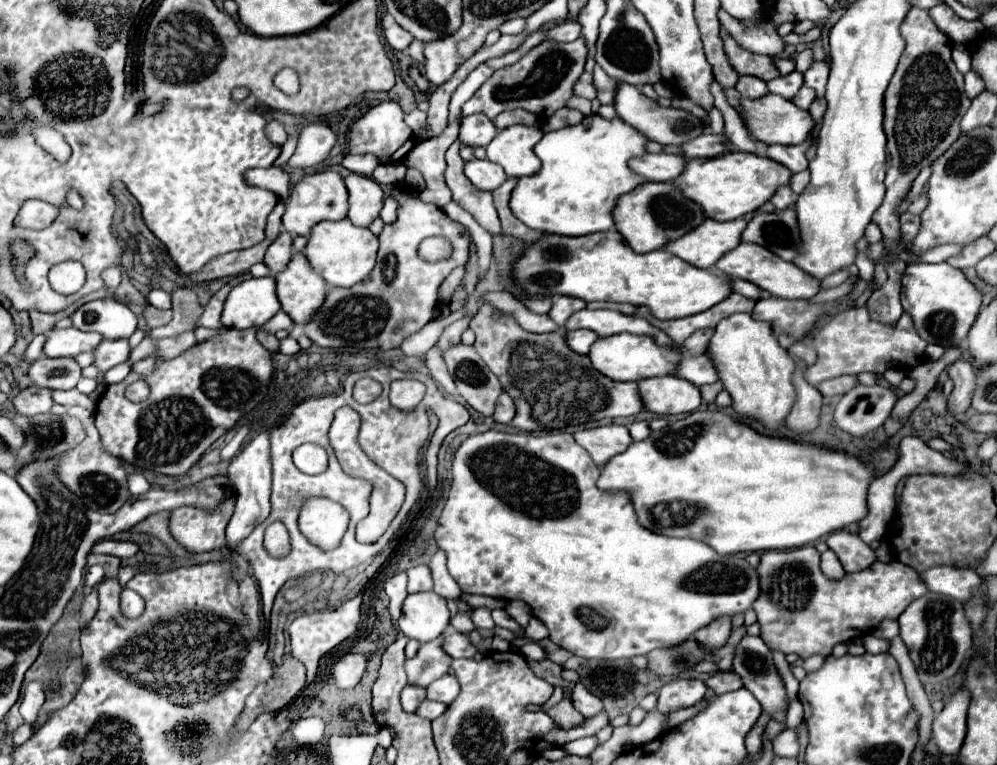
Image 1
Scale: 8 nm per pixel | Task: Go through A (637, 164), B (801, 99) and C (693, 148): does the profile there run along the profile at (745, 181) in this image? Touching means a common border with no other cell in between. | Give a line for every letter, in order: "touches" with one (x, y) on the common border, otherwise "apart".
A: touches (682, 171)
B: apart
C: touches (707, 157)

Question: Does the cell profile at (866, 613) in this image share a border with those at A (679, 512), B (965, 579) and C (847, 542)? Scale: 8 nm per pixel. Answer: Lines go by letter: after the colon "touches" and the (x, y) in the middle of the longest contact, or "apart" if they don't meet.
A: touches (787, 549)
B: touches (923, 582)
C: touches (861, 569)

